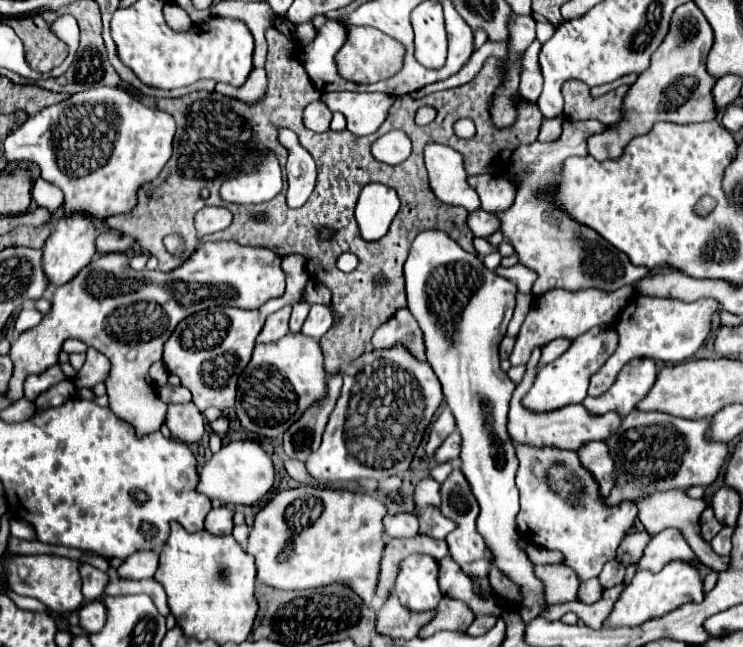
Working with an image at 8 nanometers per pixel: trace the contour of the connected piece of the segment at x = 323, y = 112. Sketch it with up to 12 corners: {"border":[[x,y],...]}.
{"border":[[321,100],[305,108],[305,126],[327,132],[331,110]]}

